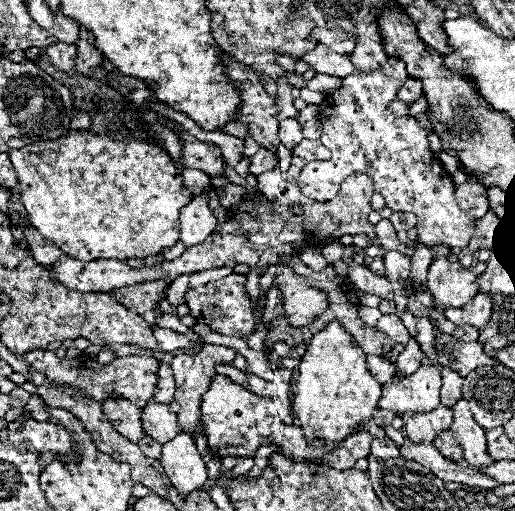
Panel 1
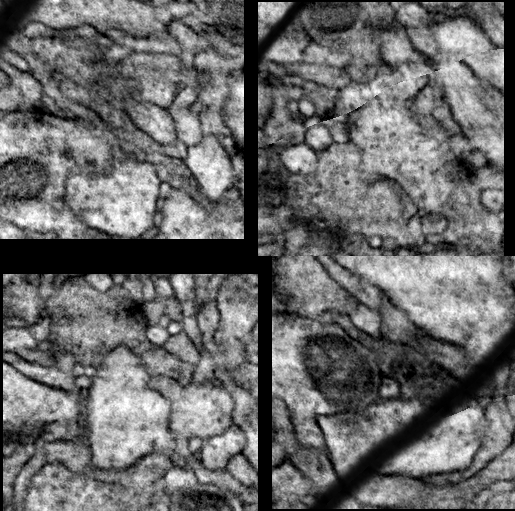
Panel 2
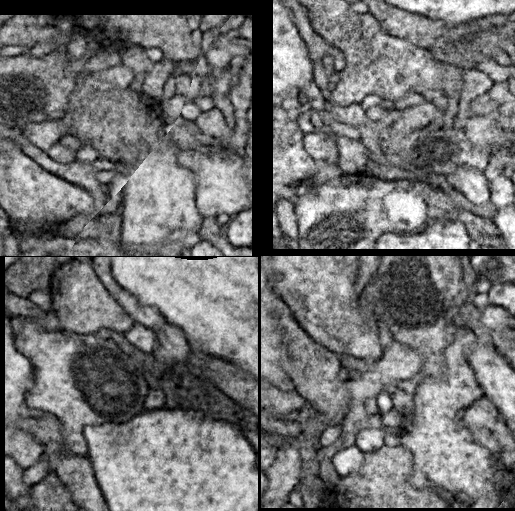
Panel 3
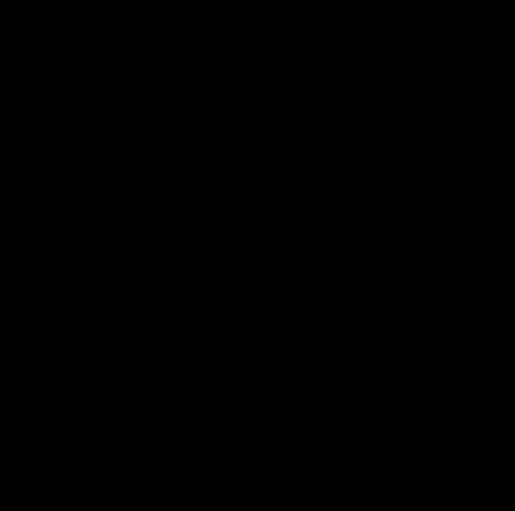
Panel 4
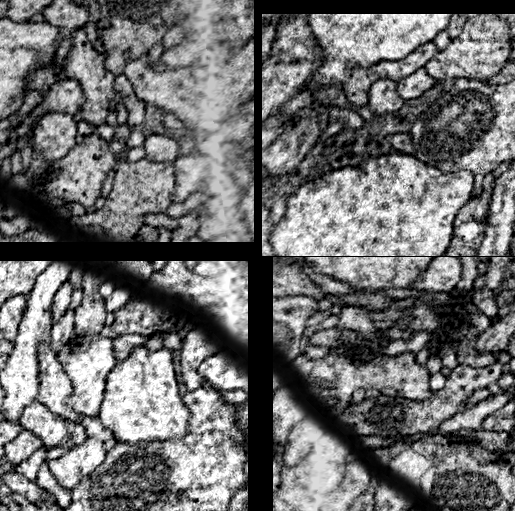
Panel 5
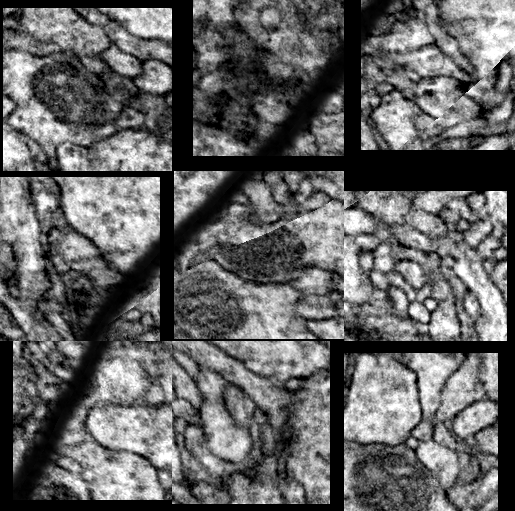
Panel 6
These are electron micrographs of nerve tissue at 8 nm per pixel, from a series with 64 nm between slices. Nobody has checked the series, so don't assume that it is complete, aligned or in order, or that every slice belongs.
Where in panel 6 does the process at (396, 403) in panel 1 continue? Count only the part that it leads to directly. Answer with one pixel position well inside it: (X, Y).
(435, 359)

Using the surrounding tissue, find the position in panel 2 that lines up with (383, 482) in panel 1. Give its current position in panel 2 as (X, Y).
(179, 506)

